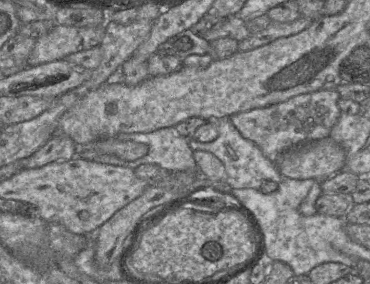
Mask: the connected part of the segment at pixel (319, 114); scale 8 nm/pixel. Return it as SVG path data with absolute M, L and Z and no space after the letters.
M322 89L270 106L235 113L230 120L244 138L254 142L270 161L277 162L288 150L330 137L330 131L342 113L338 106L339 98L336 89Z

